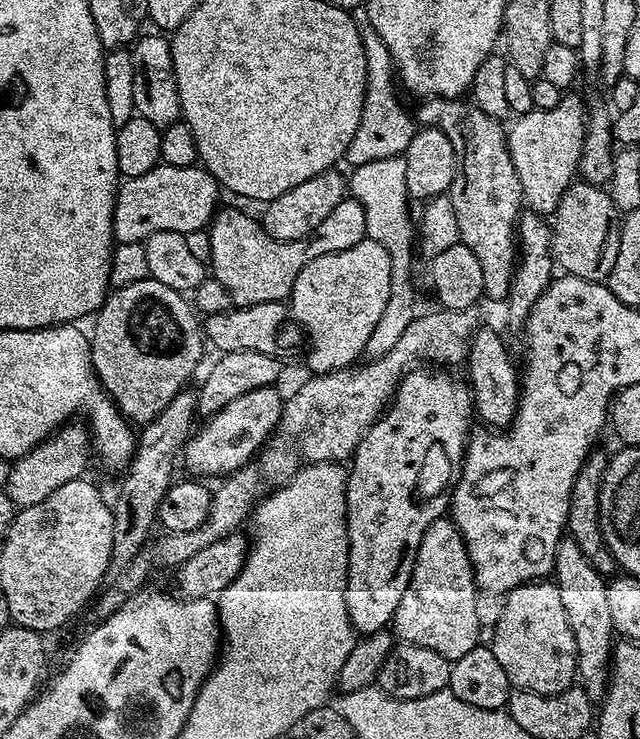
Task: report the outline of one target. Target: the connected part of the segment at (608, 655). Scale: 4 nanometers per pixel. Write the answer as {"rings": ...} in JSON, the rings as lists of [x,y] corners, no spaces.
{"rings":[[[564,538],[561,539],[560,549],[556,551],[554,583],[558,586],[558,594],[562,594],[562,607],[566,609],[566,618],[570,618],[570,630],[574,630],[576,671],[579,683],[592,701],[603,701],[604,693],[608,690],[614,647],[605,577],[594,570],[590,562],[586,562],[582,550],[578,550],[578,542],[574,542],[571,538]]]}

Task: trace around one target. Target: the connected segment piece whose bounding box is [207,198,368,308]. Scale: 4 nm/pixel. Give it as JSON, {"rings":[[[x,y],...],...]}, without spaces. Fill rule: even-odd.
{"rings":[[[351,198],[338,202],[338,206],[334,206],[334,211],[322,221],[322,226],[318,226],[315,234],[304,240],[282,242],[270,238],[263,223],[257,217],[255,220],[247,216],[240,208],[221,207],[213,216],[207,231],[212,251],[211,275],[226,288],[237,308],[275,300],[287,301],[292,294],[294,278],[302,274],[302,266],[327,252],[358,246],[358,242],[365,240],[368,234],[366,212],[359,202]]]}

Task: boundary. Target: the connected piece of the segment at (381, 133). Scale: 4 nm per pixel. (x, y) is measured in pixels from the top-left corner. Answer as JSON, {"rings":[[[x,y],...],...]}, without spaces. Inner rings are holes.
{"rings":[[[365,3],[349,9],[351,20],[357,27],[358,36],[362,39],[363,53],[366,59],[366,94],[363,95],[362,115],[355,130],[355,136],[350,140],[345,152],[345,163],[349,167],[365,165],[366,162],[377,161],[378,158],[388,158],[403,155],[413,140],[418,126],[410,112],[406,112],[396,94],[395,64],[392,55],[386,50],[385,43],[374,29],[370,20],[368,7]]]}

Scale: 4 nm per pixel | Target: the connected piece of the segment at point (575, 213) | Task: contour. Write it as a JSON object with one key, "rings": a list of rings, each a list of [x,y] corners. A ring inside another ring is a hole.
{"rings":[[[572,183],[550,217],[552,258],[559,271],[583,280],[607,281],[610,270],[614,270],[614,258],[618,258],[621,216],[610,192],[601,185]]]}

